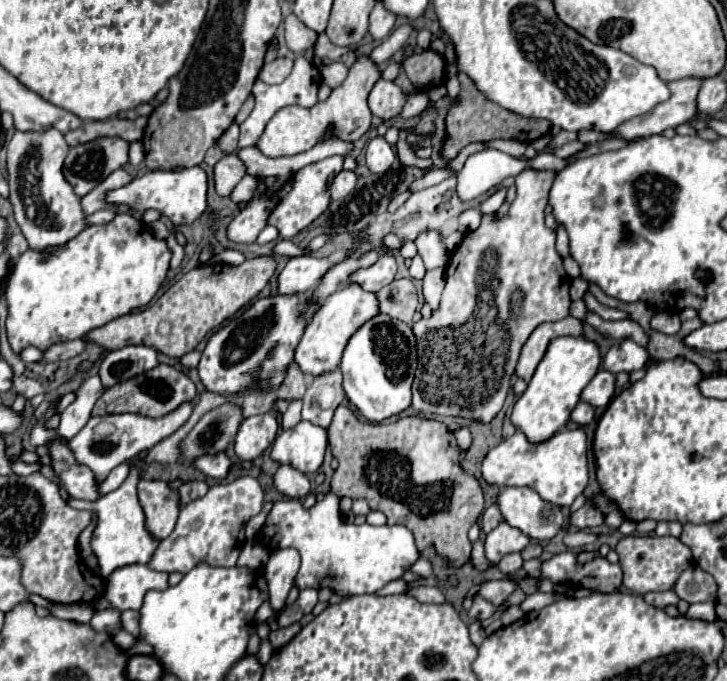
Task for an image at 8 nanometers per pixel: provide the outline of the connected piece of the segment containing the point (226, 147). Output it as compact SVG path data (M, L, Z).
M232 123L222 137L218 139L218 147L222 149L222 153L236 153L238 151L238 123Z

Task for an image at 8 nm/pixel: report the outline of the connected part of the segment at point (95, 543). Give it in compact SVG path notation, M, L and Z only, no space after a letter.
M132 465L130 475L126 481L106 497L98 501L90 502L74 499L69 496L68 504L76 509L90 510L98 515L98 523L92 531L92 551L98 557L98 565L102 567L102 575L108 577L114 569L132 565L132 563L148 563L154 549L158 547L158 541L146 531L144 527L144 511L140 507L138 495L136 495L136 483L138 483L138 469Z

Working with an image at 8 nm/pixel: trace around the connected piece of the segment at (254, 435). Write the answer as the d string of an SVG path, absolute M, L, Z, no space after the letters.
M272 413L248 417L238 431L234 453L244 461L254 461L274 443L276 433L278 433L278 421Z

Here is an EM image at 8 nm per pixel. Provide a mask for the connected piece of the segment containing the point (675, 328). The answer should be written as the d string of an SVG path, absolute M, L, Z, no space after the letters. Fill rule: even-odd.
M658 313L652 317L652 329L666 335L674 335L680 331L680 317L676 313Z

